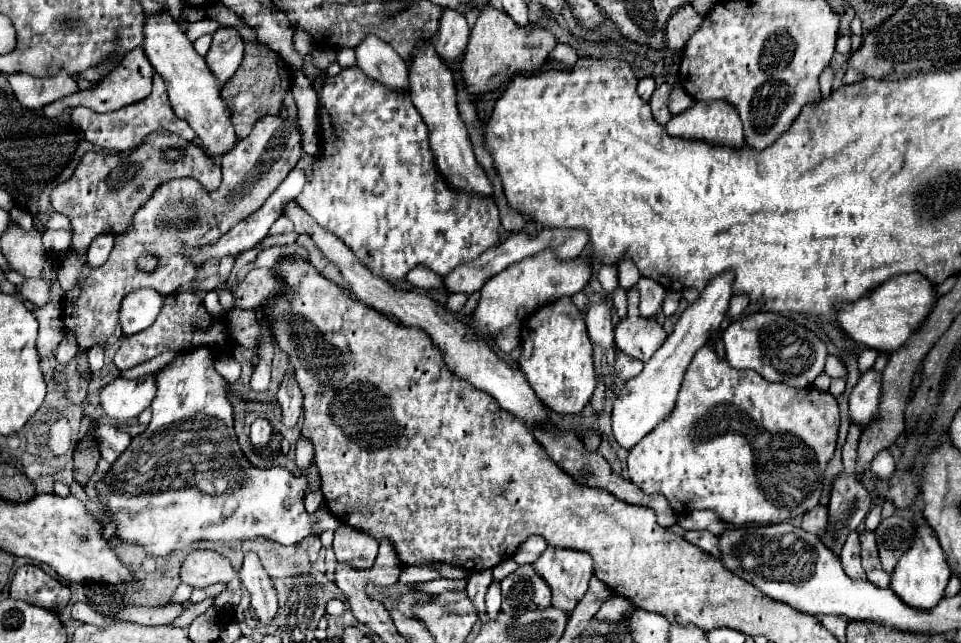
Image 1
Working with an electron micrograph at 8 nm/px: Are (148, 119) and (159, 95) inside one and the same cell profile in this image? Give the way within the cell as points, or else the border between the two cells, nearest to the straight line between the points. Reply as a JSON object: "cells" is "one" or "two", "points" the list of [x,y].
{"cells":"one","points":[[155,107]]}

